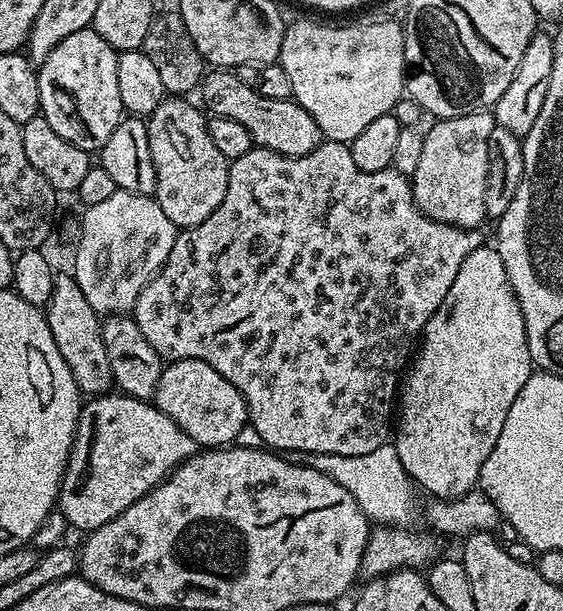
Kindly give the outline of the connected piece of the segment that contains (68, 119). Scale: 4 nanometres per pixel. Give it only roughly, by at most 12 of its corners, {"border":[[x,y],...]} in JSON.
{"border":[[92,27],[37,66],[40,115],[101,151],[122,122],[118,53]]}

